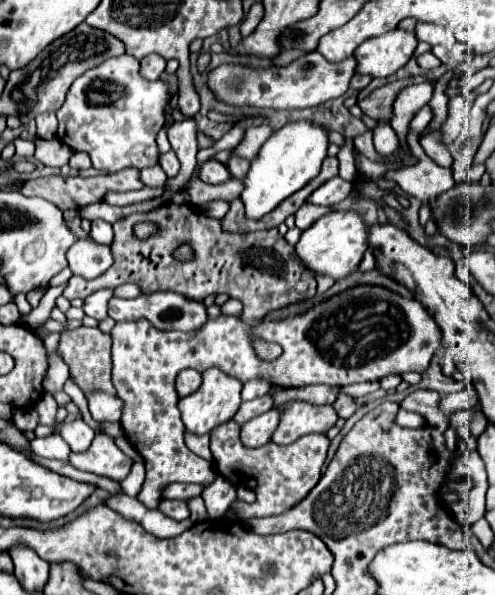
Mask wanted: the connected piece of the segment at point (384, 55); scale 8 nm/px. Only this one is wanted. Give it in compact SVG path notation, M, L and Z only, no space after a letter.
M395 28L389 34L365 40L357 50L355 58L359 62L359 74L369 74L373 78L385 78L403 68L413 56L419 40L415 32Z

